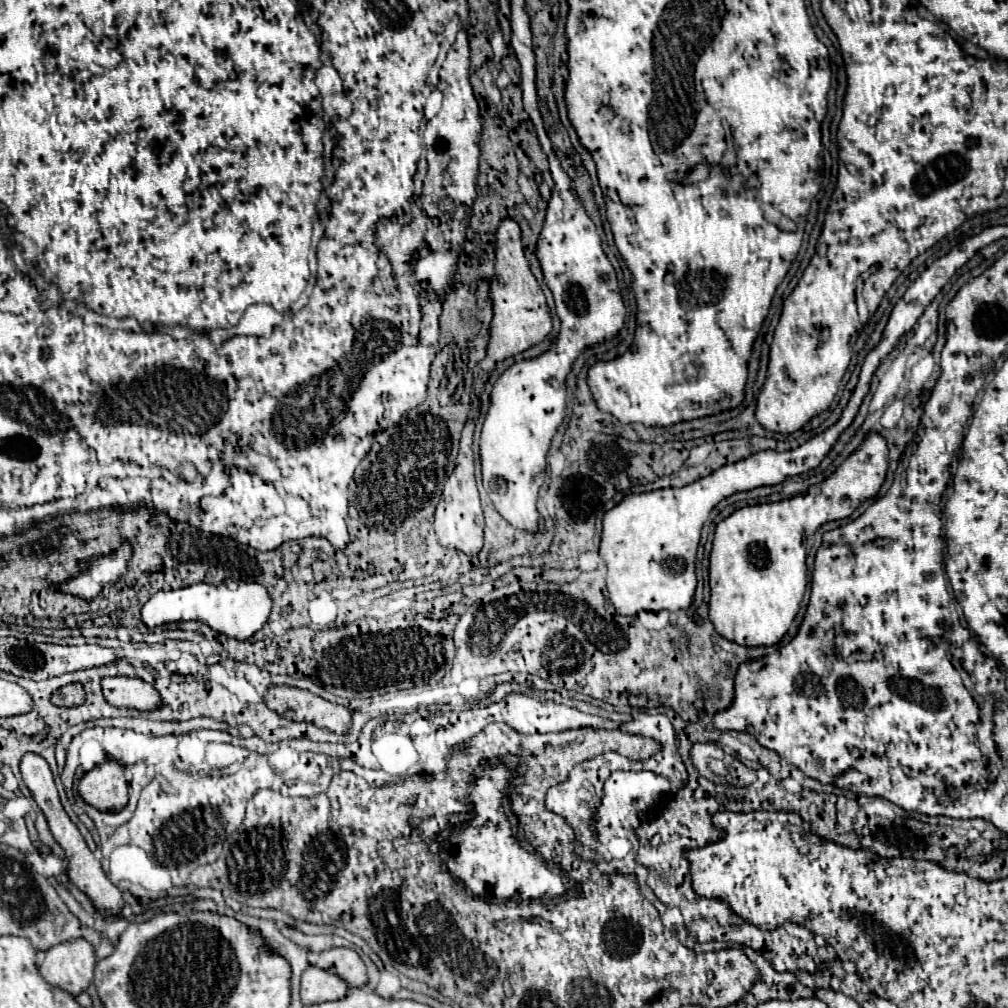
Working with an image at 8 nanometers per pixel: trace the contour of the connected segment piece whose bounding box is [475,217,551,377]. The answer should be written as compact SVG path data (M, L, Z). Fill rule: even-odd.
M505 217L495 233L495 273L503 277L503 287L491 291L493 321L489 327L489 345L485 357L487 363L483 363L483 369L475 369L475 377L489 377L497 361L533 347L535 343L543 341L545 335L551 331L551 315L545 303L545 295L525 259L521 229L511 217Z

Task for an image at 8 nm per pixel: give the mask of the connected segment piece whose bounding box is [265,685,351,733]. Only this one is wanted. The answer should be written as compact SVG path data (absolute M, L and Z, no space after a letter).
M271 685L265 695L265 703L281 717L293 721L311 721L313 725L329 729L333 733L347 733L351 725L349 709L345 709L343 705L335 705L305 689Z

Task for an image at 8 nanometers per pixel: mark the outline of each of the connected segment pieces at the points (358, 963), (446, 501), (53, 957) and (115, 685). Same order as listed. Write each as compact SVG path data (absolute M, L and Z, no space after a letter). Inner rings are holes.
M331 947L319 953L317 967L329 969L339 977L345 977L351 987L363 987L367 983L367 969L355 949Z
M471 417L465 423L465 429L461 433L461 449L457 455L455 471L445 481L443 495L435 509L435 521L433 521L437 541L445 547L455 547L467 555L475 555L483 547L483 511L479 505L479 493L477 493L477 485L475 485L475 475L473 475L473 451L471 451L473 429L475 429L475 423Z
M73 939L51 947L45 953L39 971L51 985L69 991L71 995L79 995L81 991L87 991L95 963L93 945L87 939Z
M105 677L101 681L105 699L115 707L133 707L141 711L149 711L159 707L161 697L157 689L149 683L145 683L139 677Z

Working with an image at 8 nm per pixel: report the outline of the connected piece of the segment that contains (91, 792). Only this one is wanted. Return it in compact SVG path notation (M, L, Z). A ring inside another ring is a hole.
M105 759L79 781L79 795L99 811L121 811L129 801L127 793L129 783L125 769L115 759Z

